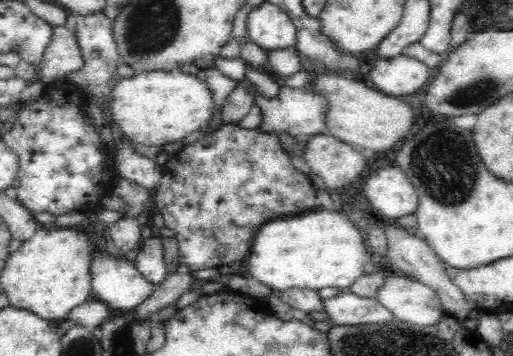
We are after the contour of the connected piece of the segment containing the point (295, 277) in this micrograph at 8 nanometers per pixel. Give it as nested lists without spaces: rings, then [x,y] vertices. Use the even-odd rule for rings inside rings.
[[[316,209],[314,213],[306,213],[292,219],[276,219],[268,221],[260,227],[260,231],[254,235],[250,256],[248,257],[247,271],[254,279],[264,283],[280,293],[299,287],[300,289],[312,289],[318,292],[324,287],[350,287],[357,277],[364,275],[364,264],[369,261],[369,248],[365,243],[364,234],[358,230],[347,217],[334,211]]]

